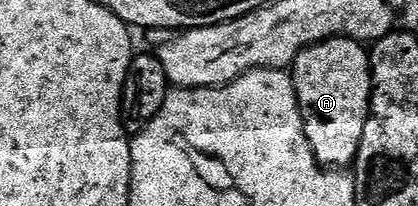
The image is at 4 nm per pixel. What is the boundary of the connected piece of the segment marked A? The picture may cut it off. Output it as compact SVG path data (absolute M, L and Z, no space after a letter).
M332 37L302 50L290 66L298 107L310 139L310 147L321 167L344 171L355 162L362 131L372 108L372 62L367 48L351 37Z

